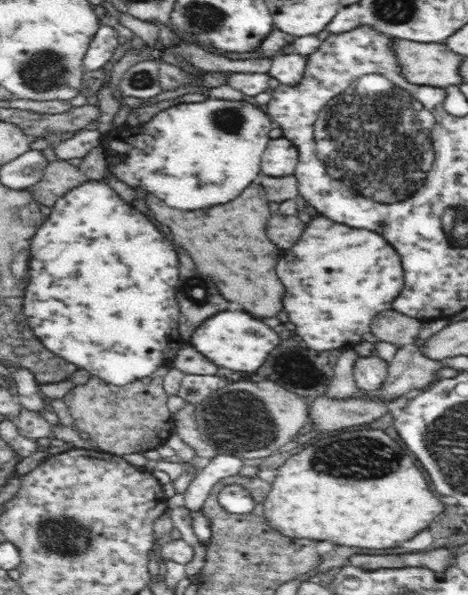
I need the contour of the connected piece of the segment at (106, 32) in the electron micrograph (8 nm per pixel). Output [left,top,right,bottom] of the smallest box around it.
[83,22,119,71]

